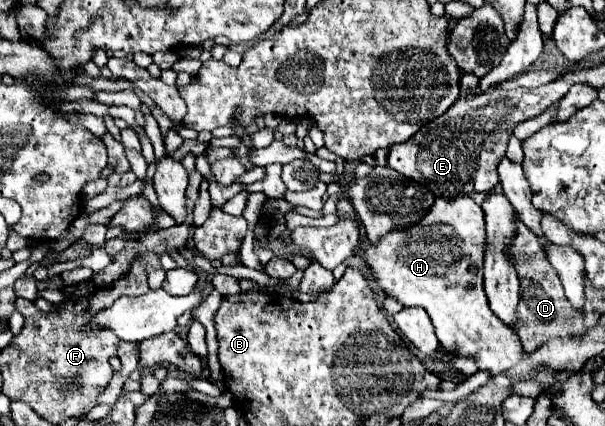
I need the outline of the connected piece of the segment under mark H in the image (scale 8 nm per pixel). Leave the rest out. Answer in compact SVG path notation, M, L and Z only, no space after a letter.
M469 196L459 198L435 198L429 212L415 224L403 230L391 230L383 238L379 238L377 244L367 242L359 246L361 258L365 260L367 268L371 270L371 276L379 282L379 288L401 302L403 306L421 306L427 310L435 334L443 348L459 350L461 356L475 356L475 362L481 370L489 370L491 376L503 374L503 370L509 370L515 366L515 362L523 360L527 356L523 352L519 336L495 314L491 314L491 308L487 306L487 298L483 292L483 252L485 252L485 222L483 222L483 210L479 204L475 204Z

